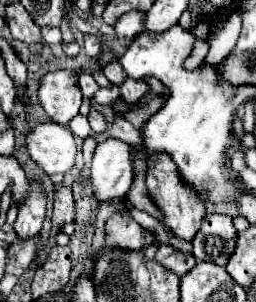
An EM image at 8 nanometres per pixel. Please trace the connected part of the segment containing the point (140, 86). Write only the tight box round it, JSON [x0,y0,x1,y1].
[118,78,148,102]

